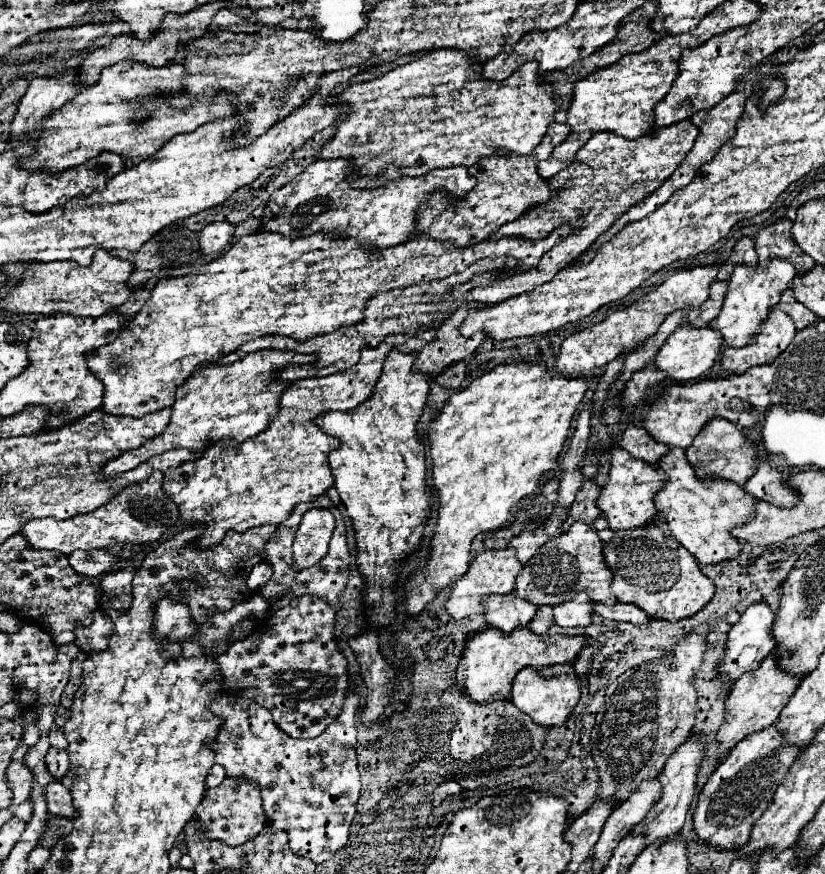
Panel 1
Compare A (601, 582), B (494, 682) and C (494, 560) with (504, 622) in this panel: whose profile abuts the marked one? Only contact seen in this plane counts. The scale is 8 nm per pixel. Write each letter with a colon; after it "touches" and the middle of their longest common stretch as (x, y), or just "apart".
A: touches (526, 599)
B: touches (506, 632)
C: touches (493, 594)

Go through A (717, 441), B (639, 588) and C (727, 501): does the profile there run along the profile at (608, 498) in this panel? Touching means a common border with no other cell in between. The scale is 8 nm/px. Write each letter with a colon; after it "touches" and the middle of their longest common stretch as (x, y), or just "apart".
A: apart
B: touches (635, 528)
C: touches (660, 489)

